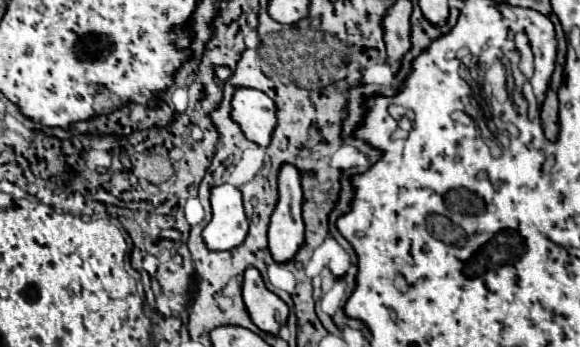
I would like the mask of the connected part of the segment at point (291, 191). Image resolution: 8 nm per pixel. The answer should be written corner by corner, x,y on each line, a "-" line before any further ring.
284,164
280,168
278,192
280,192
280,200
270,220
268,242
270,242
272,258
278,264
284,264
290,262
300,250
300,246
304,244
300,174
292,164

